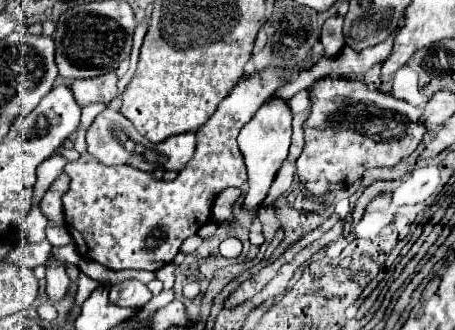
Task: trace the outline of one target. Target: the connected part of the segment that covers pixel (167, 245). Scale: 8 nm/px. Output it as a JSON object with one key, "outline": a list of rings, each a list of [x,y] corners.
{"outline":[[[265,70],[265,74],[257,74],[257,78],[243,78],[231,90],[231,94],[217,106],[213,116],[197,130],[197,150],[193,160],[179,172],[173,182],[157,180],[153,172],[141,172],[133,166],[105,166],[95,160],[91,154],[81,154],[75,162],[67,162],[65,172],[71,176],[69,190],[63,194],[63,210],[65,224],[71,234],[75,246],[85,260],[93,260],[103,264],[107,270],[159,270],[165,264],[173,262],[185,238],[197,234],[197,230],[209,222],[211,206],[215,196],[225,188],[243,188],[247,182],[243,154],[237,146],[237,136],[241,128],[253,118],[259,106],[271,98],[271,94],[285,84],[285,76],[291,76],[289,70]]]}

